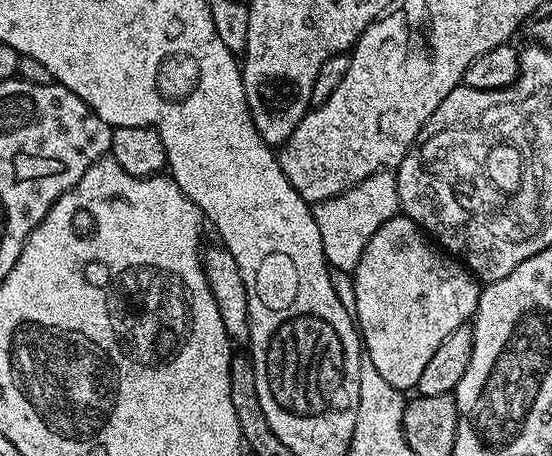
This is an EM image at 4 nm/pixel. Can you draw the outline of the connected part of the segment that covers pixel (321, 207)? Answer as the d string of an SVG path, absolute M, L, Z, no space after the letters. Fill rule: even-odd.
M384 171L369 175L341 195L314 202L313 212L321 231L328 266L340 273L351 273L357 267L369 239L373 239L377 227L400 212L395 174Z

